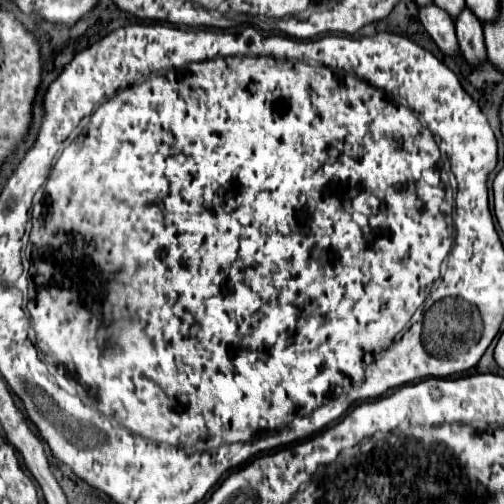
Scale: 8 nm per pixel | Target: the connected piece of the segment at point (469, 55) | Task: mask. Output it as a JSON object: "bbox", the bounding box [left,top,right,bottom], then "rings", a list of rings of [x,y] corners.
{"bbox":[455,6,487,64],"rings":[[[467,6],[461,10],[461,14],[455,20],[455,32],[457,32],[457,40],[467,62],[481,64],[487,56],[483,34],[481,34],[481,22]]]}

